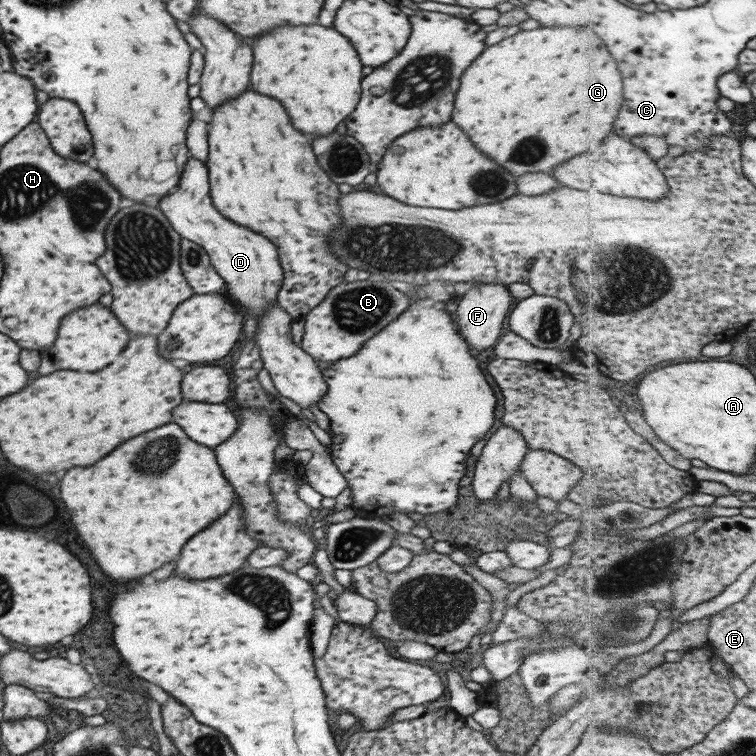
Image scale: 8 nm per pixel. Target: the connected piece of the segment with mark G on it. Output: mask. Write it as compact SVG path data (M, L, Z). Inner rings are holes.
M535 28L535 30L527 30L527 32L523 30L503 38L495 46L484 47L481 54L471 62L471 66L459 78L459 90L455 92L451 122L455 122L467 134L467 138L479 152L483 152L487 158L491 158L509 174L521 176L527 172L551 172L555 166L559 166L561 162L581 152L587 152L587 150L595 152L603 144L603 140L613 132L613 122L617 120L621 106L623 106L623 78L621 78L619 66L611 56L611 52L607 50L607 46L595 34L595 30L593 34L585 34L585 30L573 30L573 28Z

